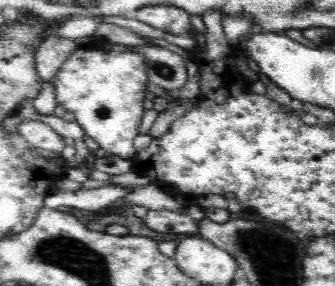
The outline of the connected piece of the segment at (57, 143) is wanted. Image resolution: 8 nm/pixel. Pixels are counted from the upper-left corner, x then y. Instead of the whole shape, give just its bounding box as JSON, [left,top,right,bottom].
[18,119,65,156]

